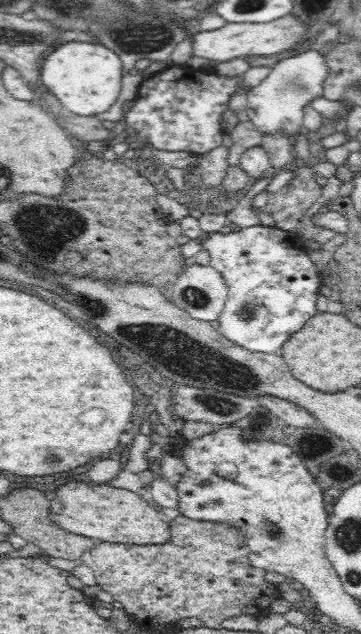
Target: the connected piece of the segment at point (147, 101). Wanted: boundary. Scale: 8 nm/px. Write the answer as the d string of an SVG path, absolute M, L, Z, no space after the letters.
M171 62L160 71L143 75L136 104L125 110L123 122L133 127L149 147L160 151L184 151L200 157L223 145L224 113L234 97L244 96L250 89L243 73L222 74L214 67L194 69Z

